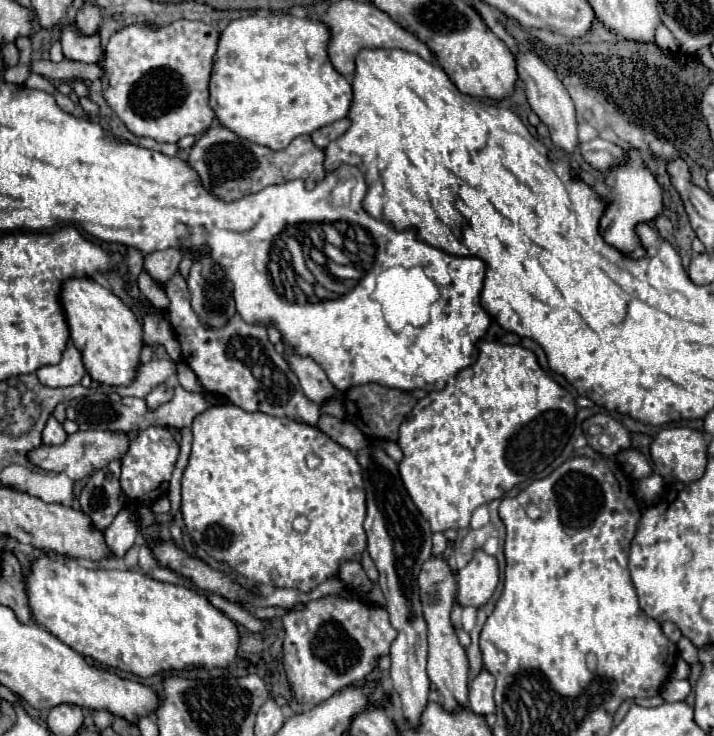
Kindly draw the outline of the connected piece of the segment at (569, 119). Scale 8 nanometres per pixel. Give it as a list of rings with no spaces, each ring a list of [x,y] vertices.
[[[520,50],[516,56],[516,70],[518,70],[518,78],[524,80],[524,86],[526,86],[526,98],[528,98],[528,104],[532,108],[532,112],[538,114],[538,118],[548,126],[548,132],[550,132],[550,140],[552,144],[566,152],[566,154],[572,154],[578,146],[578,136],[576,136],[576,114],[574,114],[574,104],[572,104],[572,98],[568,96],[564,84],[558,80],[556,72],[550,70],[534,52],[530,50]]]

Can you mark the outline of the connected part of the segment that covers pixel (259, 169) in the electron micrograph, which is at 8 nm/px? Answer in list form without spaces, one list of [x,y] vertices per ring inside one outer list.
[[[224,126],[208,128],[192,146],[188,162],[192,162],[192,168],[200,174],[204,186],[208,186],[212,194],[228,200],[242,198],[244,194],[252,194],[256,190],[262,190],[264,186],[276,182],[288,182],[296,178],[304,178],[308,186],[314,186],[314,182],[326,176],[322,168],[324,152],[314,146],[310,136],[298,136],[290,142],[288,148],[274,152],[268,150],[266,146],[258,146],[238,138]]]

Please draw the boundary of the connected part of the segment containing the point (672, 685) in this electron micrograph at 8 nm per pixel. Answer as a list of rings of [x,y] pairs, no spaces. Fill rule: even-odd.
[[[670,678],[662,690],[662,698],[666,702],[678,702],[678,700],[686,700],[686,696],[690,694],[690,684],[688,680],[676,680]]]

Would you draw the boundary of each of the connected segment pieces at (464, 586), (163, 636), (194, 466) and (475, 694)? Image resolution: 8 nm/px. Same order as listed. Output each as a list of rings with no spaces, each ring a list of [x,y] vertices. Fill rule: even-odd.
[[[482,550],[458,570],[458,604],[482,608],[498,586],[498,562]]]
[[[48,552],[32,562],[24,588],[34,620],[40,626],[64,644],[72,646],[78,654],[88,656],[108,668],[118,668],[136,676],[154,676],[166,670],[184,670],[184,666],[202,666],[208,670],[216,666],[224,668],[236,658],[240,642],[238,630],[226,614],[214,608],[196,590],[164,584],[136,570],[84,568],[76,558]]]
[[[234,404],[206,408],[194,418],[192,434],[192,452],[182,472],[180,510],[200,550],[254,584],[296,588],[300,592],[310,592],[324,580],[336,578],[342,562],[360,560],[366,548],[362,528],[364,484],[360,478],[360,464],[350,450],[332,442],[314,426],[262,412],[250,414]],[[310,452],[322,460],[314,470],[306,466],[306,456]]]
[[[484,668],[470,684],[470,708],[476,712],[476,714],[492,714],[494,712],[494,698],[492,698],[492,692],[494,692],[494,678],[492,674]]]

